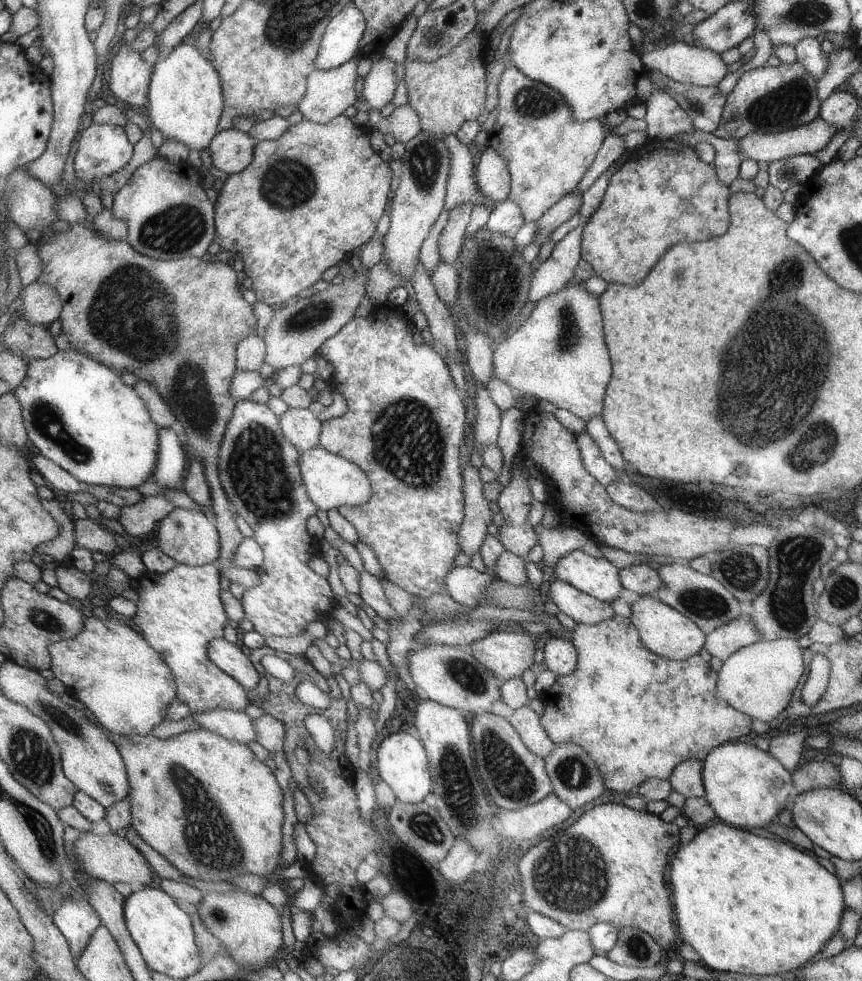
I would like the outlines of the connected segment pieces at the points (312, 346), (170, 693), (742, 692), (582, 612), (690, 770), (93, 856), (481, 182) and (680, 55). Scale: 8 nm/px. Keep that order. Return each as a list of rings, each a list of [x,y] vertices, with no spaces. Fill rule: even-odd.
[[[358,270],[354,278],[345,278],[342,284],[331,284],[324,291],[312,291],[309,295],[299,297],[294,304],[277,310],[264,332],[263,339],[266,344],[264,362],[278,370],[300,365],[312,357],[312,354],[316,354],[316,350],[326,340],[332,339],[345,324],[353,319],[360,300],[365,296],[368,276],[366,272]]]
[[[108,610],[108,618],[86,619],[86,630],[72,638],[52,644],[53,669],[68,688],[88,701],[95,719],[106,730],[122,736],[146,736],[166,718],[170,703],[177,698],[177,682],[173,669],[130,624]]]
[[[776,639],[773,641],[758,641],[734,652],[730,658],[723,661],[718,671],[718,694],[728,704],[733,705],[738,712],[746,713],[764,722],[771,722],[791,703],[793,692],[800,685],[805,674],[804,650],[797,639]]]
[[[558,579],[550,586],[551,601],[577,623],[595,625],[615,615],[611,603],[602,602]]]
[[[685,760],[678,764],[677,768],[670,775],[669,781],[673,790],[685,796],[704,797],[705,786],[702,776],[703,761]]]
[[[108,832],[104,835],[94,833],[84,833],[84,836],[76,842],[74,854],[78,856],[78,866],[82,868],[82,872],[86,872],[88,876],[96,878],[96,880],[106,880],[112,884],[118,882],[126,882],[133,887],[145,887],[152,882],[152,872],[150,866],[146,862],[146,858],[130,844],[128,838],[122,838],[120,834]]]
[[[487,147],[475,164],[476,184],[478,190],[495,204],[507,198],[510,194],[510,170],[508,162],[496,152]]]
[[[687,39],[676,41],[661,49],[648,48],[642,54],[642,64],[645,64],[646,68],[659,70],[676,82],[694,84],[694,86],[716,86],[727,74],[727,64],[720,54],[708,48],[698,48]]]

